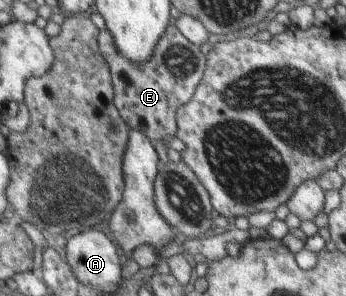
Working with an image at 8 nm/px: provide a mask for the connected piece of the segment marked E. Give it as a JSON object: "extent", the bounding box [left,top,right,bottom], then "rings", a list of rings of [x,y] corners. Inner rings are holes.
{"extent":[95,24,205,140],"rings":[[[171,24],[169,28],[164,32],[161,39],[155,46],[155,52],[151,54],[151,58],[143,64],[135,64],[127,58],[123,58],[117,50],[115,50],[115,44],[111,40],[110,32],[107,30],[99,30],[99,36],[95,36],[95,40],[98,40],[99,52],[106,60],[106,64],[110,65],[111,80],[114,81],[114,105],[117,106],[122,119],[126,122],[127,126],[130,126],[133,130],[139,130],[143,133],[143,136],[147,136],[147,140],[163,140],[167,136],[175,136],[175,112],[177,108],[189,102],[189,98],[193,95],[197,84],[200,84],[201,74],[203,68],[205,68],[205,56],[201,54],[201,50],[197,46],[187,41],[185,37],[179,33],[179,30]]]}

